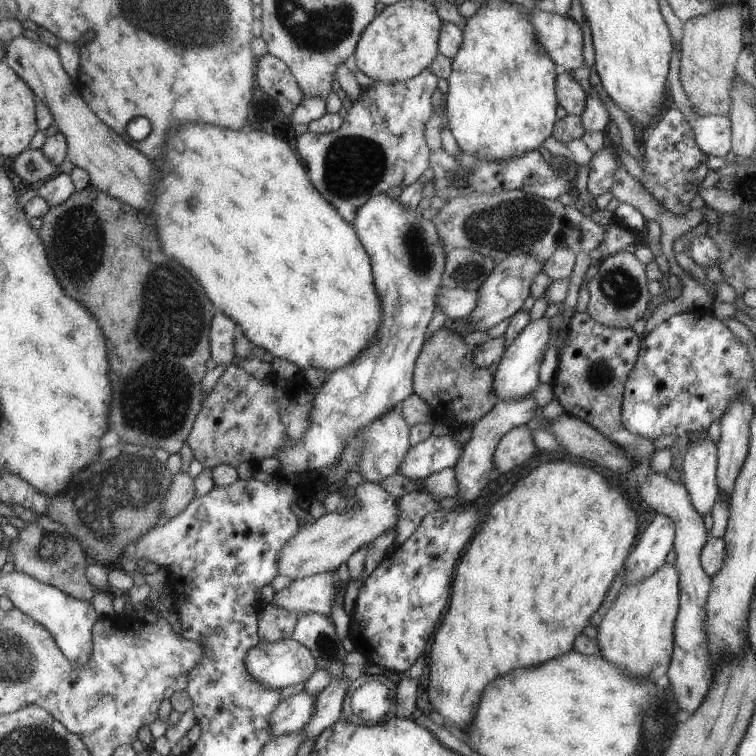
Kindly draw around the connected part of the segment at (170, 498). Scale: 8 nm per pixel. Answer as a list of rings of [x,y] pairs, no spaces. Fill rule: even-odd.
[[[179,472],[173,476],[171,488],[163,504],[162,522],[175,518],[194,499],[196,488],[194,480],[187,474]]]

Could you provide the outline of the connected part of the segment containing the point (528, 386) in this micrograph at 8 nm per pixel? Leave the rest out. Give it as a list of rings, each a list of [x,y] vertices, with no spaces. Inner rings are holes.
[[[546,316],[530,321],[518,338],[506,348],[502,358],[498,360],[499,367],[494,373],[494,382],[492,382],[492,388],[499,400],[520,400],[524,396],[530,396],[537,389],[540,384],[540,366],[552,340],[550,324],[552,324],[552,318],[546,318]]]

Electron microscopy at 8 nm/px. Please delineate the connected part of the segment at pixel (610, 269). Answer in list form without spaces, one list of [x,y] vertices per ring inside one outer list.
[[[634,248],[611,254],[602,259],[600,268],[587,284],[590,299],[586,311],[598,324],[612,328],[632,328],[636,320],[646,316],[652,300],[648,283],[645,266],[637,260]]]

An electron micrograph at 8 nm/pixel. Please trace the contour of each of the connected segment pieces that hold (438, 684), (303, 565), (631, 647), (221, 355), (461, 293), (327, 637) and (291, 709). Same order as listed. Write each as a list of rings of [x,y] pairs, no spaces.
[[[568,460],[548,461],[536,467],[488,510],[484,528],[476,532],[476,540],[458,561],[456,592],[452,591],[452,604],[429,652],[430,706],[442,716],[444,724],[466,732],[488,682],[516,668],[532,668],[552,656],[570,652],[576,636],[600,608],[614,576],[624,568],[638,534],[636,514],[618,488],[612,488],[604,476],[590,468]]]
[[[363,481],[355,490],[357,503],[350,512],[326,513],[314,523],[301,528],[294,538],[284,544],[280,558],[276,560],[281,576],[294,580],[328,571],[336,572],[340,564],[350,559],[358,548],[370,544],[398,522],[400,510],[396,497],[386,492],[380,484]]]
[[[667,563],[660,566],[644,582],[636,582],[620,590],[614,604],[603,615],[603,620],[597,628],[599,654],[626,672],[656,682],[667,674],[674,654],[675,620],[679,616],[681,597],[679,569],[676,565]]]
[[[216,310],[211,328],[212,360],[224,366],[228,366],[234,360],[234,338],[239,332],[238,324],[232,318]]]
[[[438,288],[436,296],[436,311],[442,311],[453,320],[466,318],[472,308],[476,308],[478,291],[462,290],[462,288]]]
[[[308,611],[297,620],[292,638],[310,648],[316,657],[316,668],[328,670],[332,678],[344,678],[342,660],[346,650],[336,635],[336,629],[329,616]]]
[[[306,689],[280,702],[276,706],[275,712],[272,712],[272,716],[270,716],[272,738],[298,732],[306,726],[308,720],[311,720],[314,716],[315,705],[316,696],[308,694]]]

